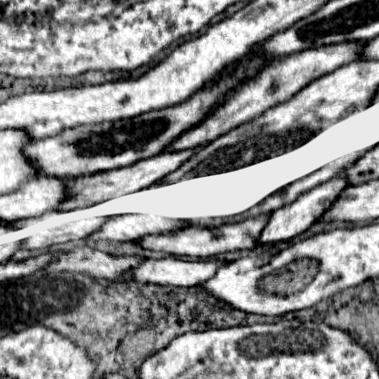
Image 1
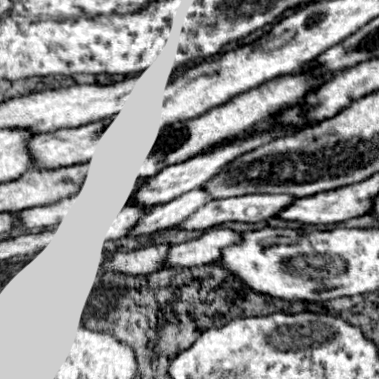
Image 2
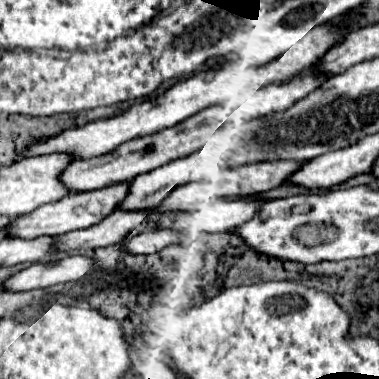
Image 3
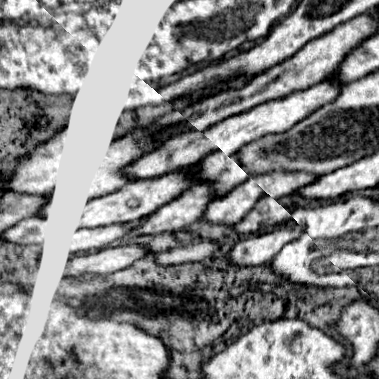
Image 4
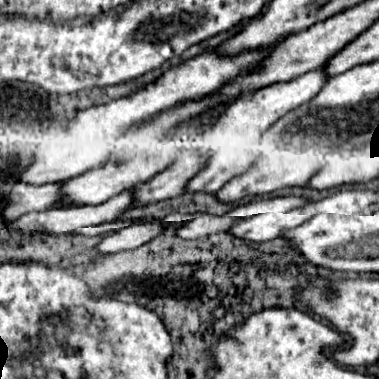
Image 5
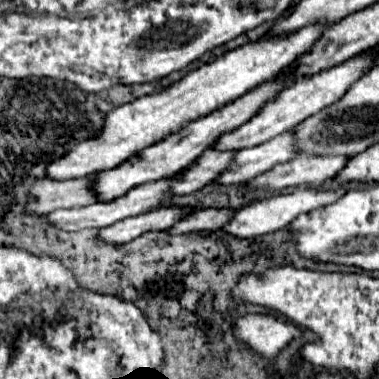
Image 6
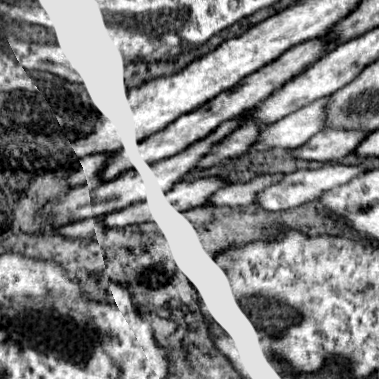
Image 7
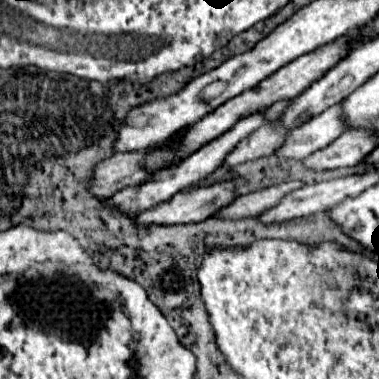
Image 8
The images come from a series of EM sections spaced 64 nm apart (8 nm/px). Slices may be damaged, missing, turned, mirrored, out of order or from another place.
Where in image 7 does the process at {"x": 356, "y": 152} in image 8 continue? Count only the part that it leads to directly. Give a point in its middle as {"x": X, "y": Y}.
{"x": 328, "y": 147}

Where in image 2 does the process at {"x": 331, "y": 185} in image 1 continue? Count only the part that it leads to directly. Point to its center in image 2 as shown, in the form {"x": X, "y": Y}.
{"x": 335, "y": 206}

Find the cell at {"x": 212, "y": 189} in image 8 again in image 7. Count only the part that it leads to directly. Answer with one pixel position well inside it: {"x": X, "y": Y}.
{"x": 188, "y": 195}

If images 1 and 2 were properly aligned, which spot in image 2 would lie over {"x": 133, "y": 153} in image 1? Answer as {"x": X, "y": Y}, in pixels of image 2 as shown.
{"x": 154, "y": 166}

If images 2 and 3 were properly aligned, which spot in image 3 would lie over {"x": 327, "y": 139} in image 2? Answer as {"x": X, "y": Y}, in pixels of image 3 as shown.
{"x": 312, "y": 107}

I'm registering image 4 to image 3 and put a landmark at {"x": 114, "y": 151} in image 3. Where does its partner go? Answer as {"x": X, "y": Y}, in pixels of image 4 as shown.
{"x": 157, "y": 149}

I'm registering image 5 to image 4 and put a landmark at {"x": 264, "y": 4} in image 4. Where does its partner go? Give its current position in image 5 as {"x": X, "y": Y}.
{"x": 226, "y": 0}

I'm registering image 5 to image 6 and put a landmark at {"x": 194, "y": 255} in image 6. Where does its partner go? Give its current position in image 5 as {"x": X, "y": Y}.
{"x": 215, "y": 255}

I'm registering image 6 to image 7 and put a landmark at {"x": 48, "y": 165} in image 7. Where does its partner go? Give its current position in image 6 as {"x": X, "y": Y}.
{"x": 53, "y": 148}

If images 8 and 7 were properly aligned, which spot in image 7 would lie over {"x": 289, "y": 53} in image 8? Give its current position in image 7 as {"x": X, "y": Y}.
{"x": 293, "y": 37}

